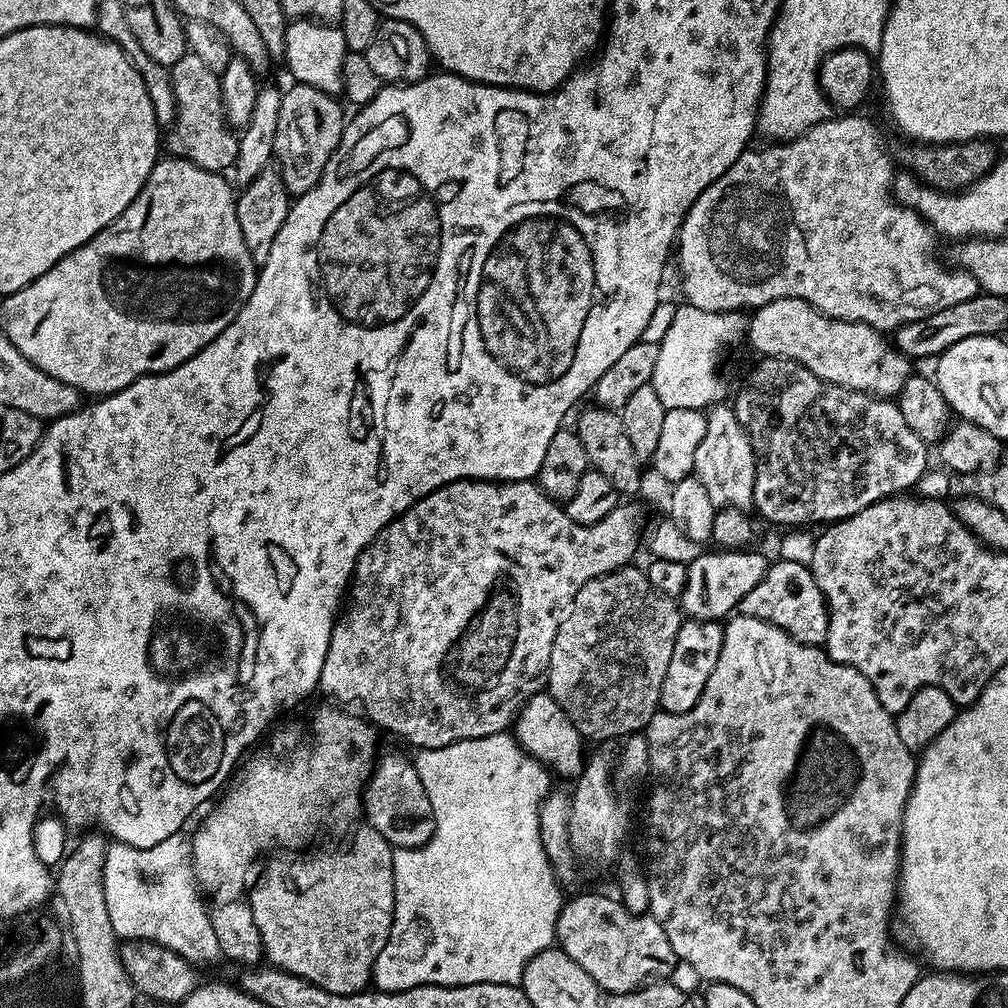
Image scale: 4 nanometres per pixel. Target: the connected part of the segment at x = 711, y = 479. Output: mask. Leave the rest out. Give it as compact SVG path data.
M721 402L709 409L706 415L706 434L698 445L698 454L694 454L694 475L706 486L706 494L710 494L710 502L726 508L752 508L754 498L754 474L756 459L750 446L750 438L746 430L738 422L735 407Z

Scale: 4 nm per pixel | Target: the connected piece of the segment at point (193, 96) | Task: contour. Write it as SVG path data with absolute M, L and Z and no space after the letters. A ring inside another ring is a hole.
M189 50L170 70L174 86L176 117L166 132L166 148L177 160L185 160L202 170L227 173L233 167L239 142L235 131L224 116L224 103L220 93L220 77L213 65Z

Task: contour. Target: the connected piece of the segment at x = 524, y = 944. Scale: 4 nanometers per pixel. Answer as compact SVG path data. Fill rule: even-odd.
M505 730L498 734L490 734L486 738L474 738L473 740L459 740L450 746L442 746L441 748L425 748L417 751L414 756L414 763L418 770L418 778L422 778L422 786L426 786L426 794L430 798L430 806L434 810L434 822L436 829L434 834L420 848L398 848L392 853L394 858L394 918L390 926L390 938L386 938L386 946L382 946L382 954L378 954L378 958L372 967L371 983L375 985L381 992L401 992L402 990L410 990L414 986L426 986L433 984L434 986L474 986L478 982L494 982L495 984L520 984L524 978L524 971L530 962L530 958L534 958L534 954L538 954L542 950L553 947L556 941L556 923L558 922L560 909L566 901L565 894L562 891L562 885L556 878L556 871L552 869L552 863L548 860L546 850L542 846L542 838L540 837L540 806L544 802L545 796L549 795L548 776L549 769L543 764L536 761L533 756L524 751L517 742L515 735L511 731Z

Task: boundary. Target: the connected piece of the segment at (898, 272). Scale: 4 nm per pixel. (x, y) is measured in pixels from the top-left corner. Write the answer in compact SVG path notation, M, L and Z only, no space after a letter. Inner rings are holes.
M840 114L840 117L823 120L806 130L800 136L783 142L765 143L765 148L749 147L747 152L722 174L690 206L684 219L684 225L678 233L678 256L680 252L680 280L684 283L684 296L693 304L696 312L740 312L755 310L764 304L774 302L778 298L798 298L814 306L831 320L845 320L869 324L872 328L895 330L904 324L914 322L918 318L926 318L938 310L946 310L946 306L954 306L958 302L966 302L966 298L974 298L981 291L980 284L969 272L947 268L936 261L937 233L932 225L927 224L914 210L902 206L892 194L893 157L884 149L880 141L880 132L864 116L858 114Z

